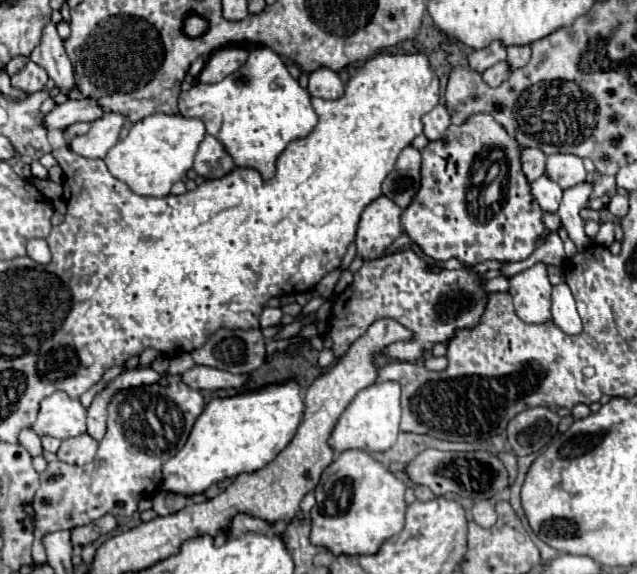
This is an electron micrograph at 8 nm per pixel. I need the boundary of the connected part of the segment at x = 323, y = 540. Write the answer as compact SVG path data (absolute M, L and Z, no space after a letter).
M352 449L340 453L334 463L322 473L322 481L316 487L316 507L312 509L312 535L310 541L318 547L330 549L334 555L372 555L380 549L382 541L388 537L400 533L404 527L404 513L406 513L406 501L404 501L406 485L402 479L398 479L394 473L390 473L382 463L378 463L374 457L370 457L364 451Z

